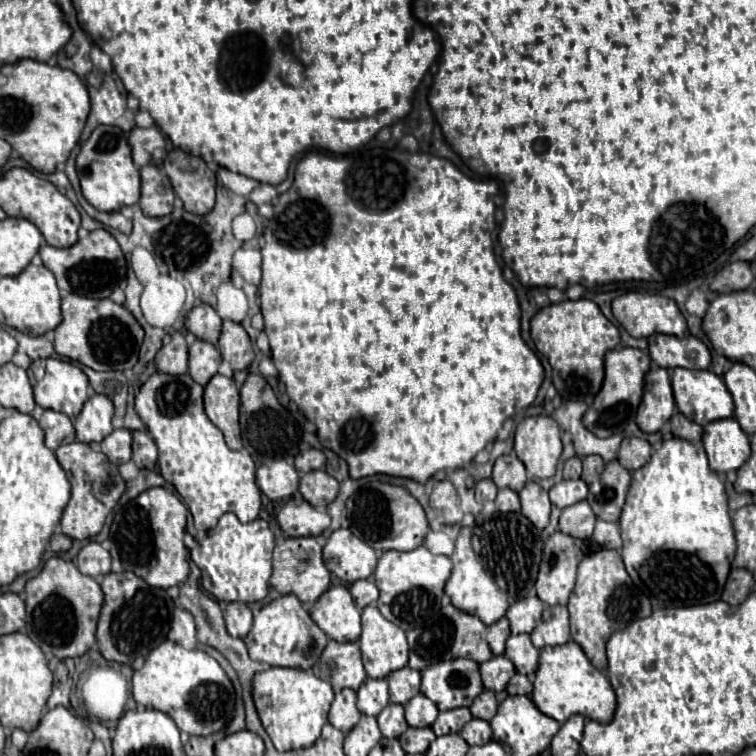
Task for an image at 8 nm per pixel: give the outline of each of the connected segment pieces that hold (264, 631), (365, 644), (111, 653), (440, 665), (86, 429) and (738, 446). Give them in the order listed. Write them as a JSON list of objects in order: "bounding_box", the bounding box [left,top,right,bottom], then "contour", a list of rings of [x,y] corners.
[{"bounding_box":[246,594,328,670],"contour":[[[286,594],[266,604],[254,616],[254,626],[246,644],[252,660],[264,662],[268,666],[290,666],[310,670],[312,664],[316,664],[316,660],[320,658],[320,652],[326,648],[328,636],[314,624],[310,614],[302,608],[300,600],[292,594]]]},{"bounding_box":[358,604,408,678],"contour":[[[374,604],[362,610],[362,634],[358,642],[364,670],[370,678],[386,678],[408,664],[406,634],[386,620]]]},{"bounding_box":[96,572,170,664],"contour":[[[110,572],[104,576],[100,588],[104,592],[104,606],[100,610],[96,642],[106,660],[132,664],[138,656],[146,656],[152,648],[166,640],[170,630],[170,606],[166,590],[146,584],[134,572]]]},{"bounding_box":[420,658,482,710],"contour":[[[470,658],[442,660],[422,670],[420,692],[428,696],[438,710],[470,706],[482,690],[478,664]]]},{"bounding_box":[74,394,114,444],"contour":[[[94,394],[84,404],[78,418],[74,420],[76,438],[84,444],[102,442],[112,432],[112,424],[110,424],[112,414],[114,414],[114,406],[110,398],[102,394]]]},{"bounding_box":[704,418,750,474],"contour":[[[736,418],[714,420],[704,426],[704,450],[716,474],[738,470],[750,456],[750,438]]]}]

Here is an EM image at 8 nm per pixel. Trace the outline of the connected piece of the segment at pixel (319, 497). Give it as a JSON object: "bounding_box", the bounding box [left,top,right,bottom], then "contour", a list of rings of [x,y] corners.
{"bounding_box":[300,470,338,508],"contour":[[[312,470],[300,478],[300,494],[314,508],[326,508],[338,494],[338,482],[324,470]]]}

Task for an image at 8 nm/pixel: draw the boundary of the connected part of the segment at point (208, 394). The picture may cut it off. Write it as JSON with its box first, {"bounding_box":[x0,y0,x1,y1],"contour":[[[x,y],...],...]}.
{"bounding_box":[204,374,242,450],"contour":[[[216,374],[204,386],[204,408],[214,426],[218,426],[232,450],[242,450],[238,426],[238,388],[232,378]]]}

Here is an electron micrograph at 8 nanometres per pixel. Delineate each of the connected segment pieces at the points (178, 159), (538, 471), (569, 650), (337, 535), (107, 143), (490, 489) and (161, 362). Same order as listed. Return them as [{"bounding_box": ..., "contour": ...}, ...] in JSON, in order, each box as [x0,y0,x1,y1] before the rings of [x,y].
[{"bounding_box":[164,150,216,216],"contour":[[[172,150],[164,160],[164,170],[172,182],[176,196],[192,214],[204,216],[214,206],[216,176],[202,158],[194,158],[184,150]]]},{"bounding_box":[514,416,562,478],"contour":[[[530,416],[516,426],[514,450],[536,478],[550,478],[562,454],[560,428],[550,416]]]},{"bounding_box":[532,640,616,724],"contour":[[[574,640],[562,646],[544,646],[540,650],[532,700],[542,714],[558,720],[560,724],[572,714],[608,724],[616,710],[616,694],[610,680],[588,662],[582,648]]]},{"bounding_box":[322,528,376,584],"contour":[[[346,528],[334,530],[322,552],[324,566],[344,584],[370,578],[376,568],[376,552]]]},{"bounding_box":[76,126,140,212],"contour":[[[98,126],[76,156],[76,172],[84,198],[100,212],[116,212],[140,200],[140,172],[132,162],[126,134],[116,126]]]},{"bounding_box":[476,478,498,504],"contour":[[[490,478],[480,480],[480,482],[476,484],[476,500],[478,500],[480,504],[486,502],[486,500],[494,500],[494,498],[496,498],[496,492],[498,492],[498,488],[496,488],[496,484],[494,484]]]},{"bounding_box":[154,332,188,376],"contour":[[[174,332],[170,336],[170,342],[160,348],[160,352],[154,358],[154,364],[158,372],[180,376],[188,370],[188,346],[184,340],[184,334]]]}]

